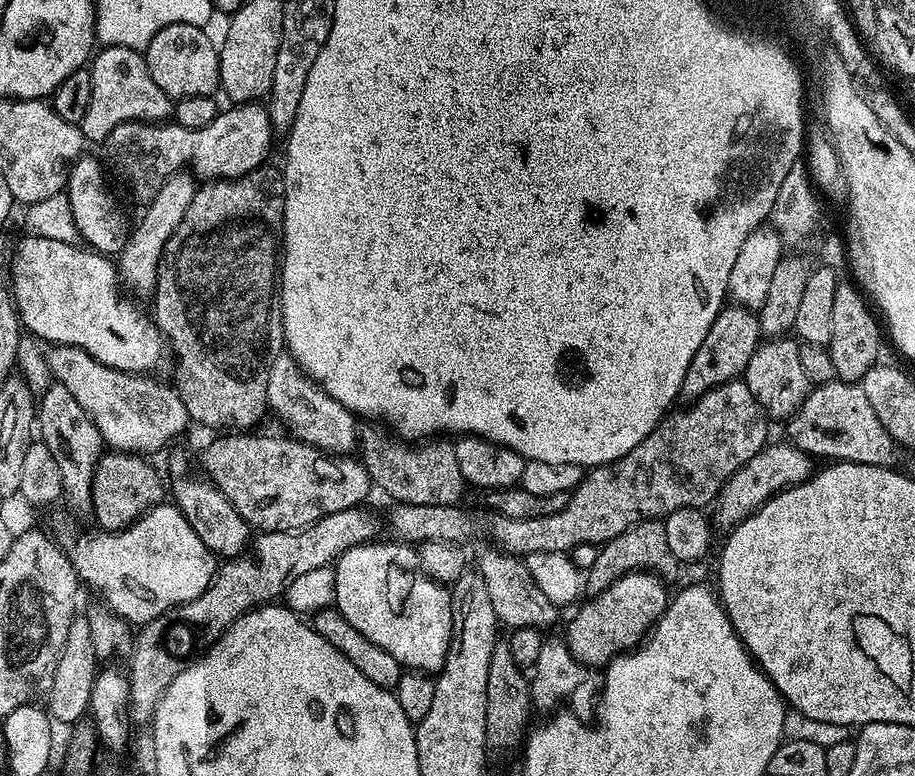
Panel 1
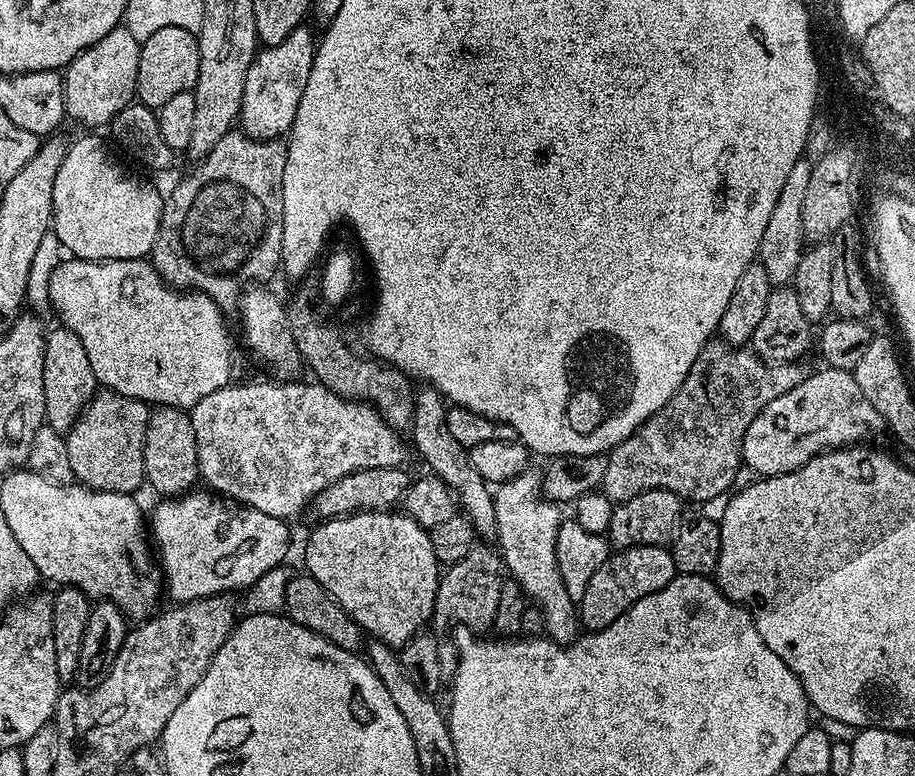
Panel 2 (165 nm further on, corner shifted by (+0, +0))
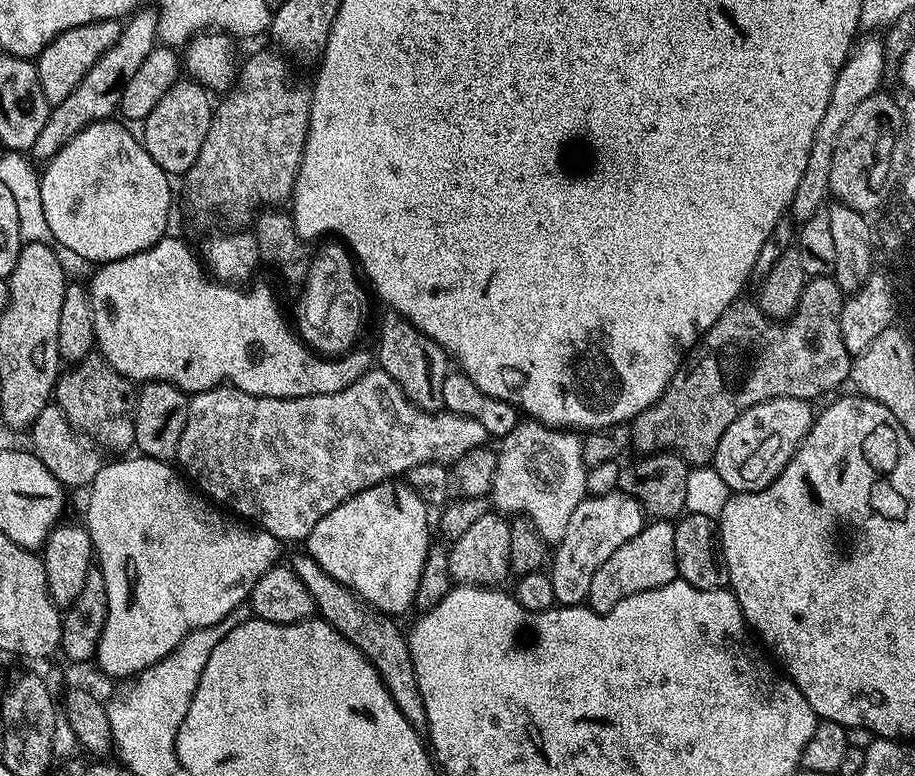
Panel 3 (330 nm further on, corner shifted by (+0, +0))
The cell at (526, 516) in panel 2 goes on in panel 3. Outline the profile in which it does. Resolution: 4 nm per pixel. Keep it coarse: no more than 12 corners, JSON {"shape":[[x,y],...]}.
{"shape":[[524,418],[499,444],[495,511],[559,544],[588,496],[581,437]]}

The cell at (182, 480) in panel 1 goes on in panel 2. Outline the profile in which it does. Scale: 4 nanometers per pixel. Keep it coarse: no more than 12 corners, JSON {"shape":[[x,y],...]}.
{"shape":[[183,408],[149,411],[144,479],[160,498],[197,487]]}

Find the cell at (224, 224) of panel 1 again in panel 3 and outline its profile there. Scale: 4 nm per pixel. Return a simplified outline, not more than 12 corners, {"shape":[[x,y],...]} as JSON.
{"shape":[[279,51],[238,68],[186,173],[204,228],[296,189],[312,89]]}

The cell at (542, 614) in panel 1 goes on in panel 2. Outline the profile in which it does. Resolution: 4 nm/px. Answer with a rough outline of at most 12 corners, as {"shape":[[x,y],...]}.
{"shape":[[435,388],[415,393],[411,443],[477,537],[496,535],[493,489],[446,426]]}

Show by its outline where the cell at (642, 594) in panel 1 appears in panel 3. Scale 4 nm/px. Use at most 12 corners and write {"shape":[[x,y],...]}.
{"shape":[[652,520],[590,581],[609,612],[677,579],[675,523]]}

